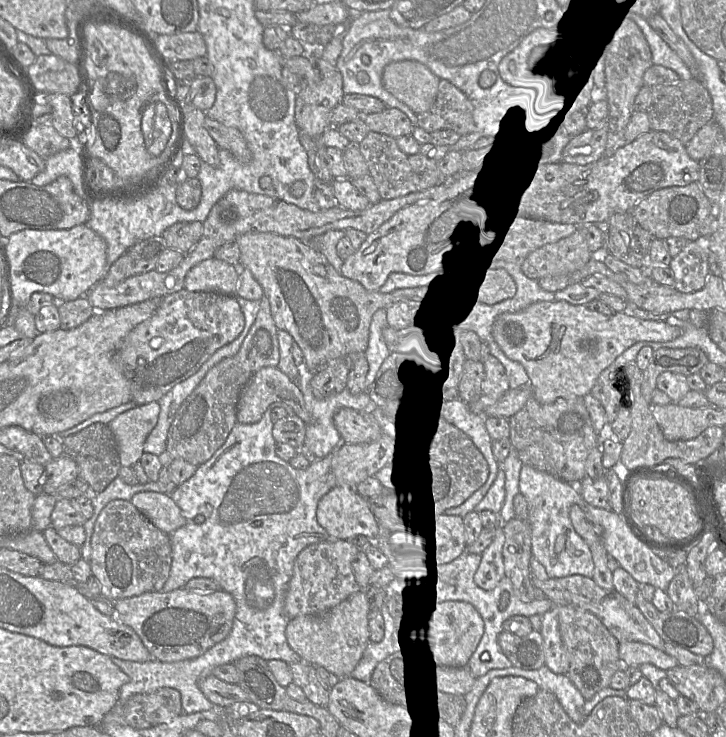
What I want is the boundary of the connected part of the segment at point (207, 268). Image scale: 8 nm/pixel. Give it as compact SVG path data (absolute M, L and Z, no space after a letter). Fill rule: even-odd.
M216 258L204 260L187 273L184 288L191 292L236 295L239 268Z

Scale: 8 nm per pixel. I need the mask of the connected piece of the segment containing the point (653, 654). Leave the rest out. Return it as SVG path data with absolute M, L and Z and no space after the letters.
M619 642L618 653L623 666L638 667L641 664L649 663L667 671L679 665L678 661L664 650L659 650L652 645L641 642Z

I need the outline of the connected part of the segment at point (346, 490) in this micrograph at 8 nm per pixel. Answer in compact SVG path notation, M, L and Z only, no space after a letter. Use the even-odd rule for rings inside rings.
M333 487L319 500L316 515L330 539L381 538L382 525L368 500L358 493L356 487Z

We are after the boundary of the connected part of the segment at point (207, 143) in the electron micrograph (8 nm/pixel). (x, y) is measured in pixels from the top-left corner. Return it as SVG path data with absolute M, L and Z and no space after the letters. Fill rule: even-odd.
M194 109L186 111L184 130L186 141L194 152L212 166L219 165L219 147L204 127L206 111Z

